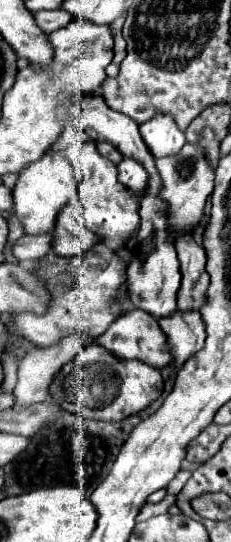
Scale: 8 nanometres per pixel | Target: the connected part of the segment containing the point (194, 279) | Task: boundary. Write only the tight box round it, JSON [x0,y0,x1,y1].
[176,238,210,312]

